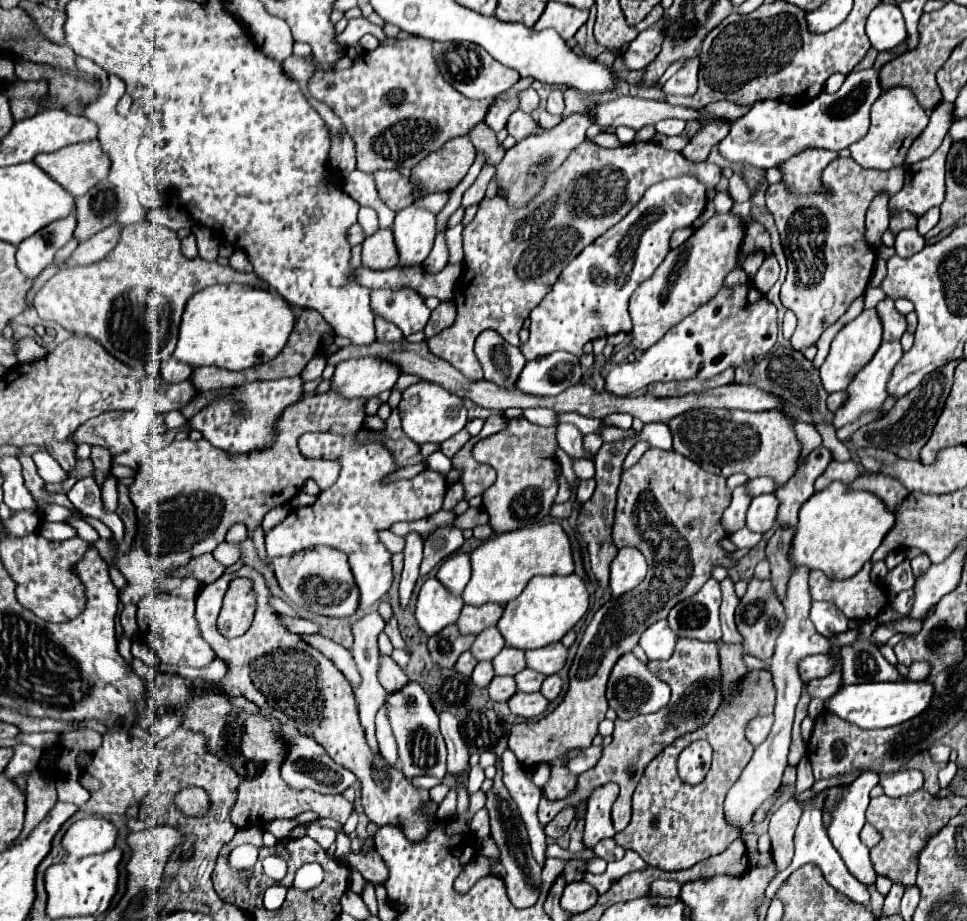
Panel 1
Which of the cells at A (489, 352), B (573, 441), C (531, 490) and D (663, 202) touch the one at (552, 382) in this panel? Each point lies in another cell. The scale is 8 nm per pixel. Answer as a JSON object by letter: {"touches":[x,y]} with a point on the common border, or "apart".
{"A":{"touches":[520,373]},"B":"apart","C":"apart","D":{"touches":[554,352]}}

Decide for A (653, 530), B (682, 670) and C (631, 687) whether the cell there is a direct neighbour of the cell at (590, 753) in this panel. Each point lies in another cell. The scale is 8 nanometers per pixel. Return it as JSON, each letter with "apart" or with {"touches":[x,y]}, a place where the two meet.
{"A":{"touches":[570,769]},"B":{"touches":[595,765]},"C":"apart"}

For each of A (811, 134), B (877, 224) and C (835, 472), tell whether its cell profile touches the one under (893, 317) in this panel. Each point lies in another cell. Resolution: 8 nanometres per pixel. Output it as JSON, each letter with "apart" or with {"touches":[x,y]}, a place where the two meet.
{"A":"apart","B":"apart","C":"apart"}

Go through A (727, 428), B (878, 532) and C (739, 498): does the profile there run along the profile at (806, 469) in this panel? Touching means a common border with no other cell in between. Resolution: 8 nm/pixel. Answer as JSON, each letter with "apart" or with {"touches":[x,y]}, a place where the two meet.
{"A":{"touches":[793,475]},"B":{"touches":[800,508]},"C":"apart"}

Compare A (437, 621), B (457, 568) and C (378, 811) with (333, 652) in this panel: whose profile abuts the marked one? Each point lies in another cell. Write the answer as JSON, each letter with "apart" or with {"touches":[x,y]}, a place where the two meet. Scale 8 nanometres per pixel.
{"A":"apart","B":"apart","C":{"touches":[329,658]}}

